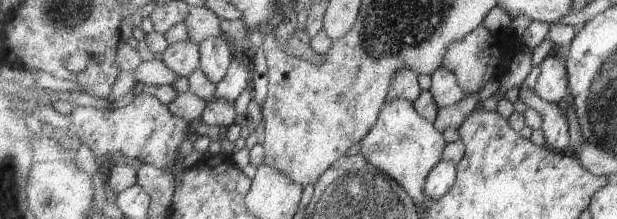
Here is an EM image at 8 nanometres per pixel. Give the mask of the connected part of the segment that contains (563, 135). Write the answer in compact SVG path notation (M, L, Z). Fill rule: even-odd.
M519 88L519 98L528 107L534 108L543 116L543 132L545 144L554 151L569 152L571 134L569 134L569 120L559 103L555 104L541 98L531 88Z

